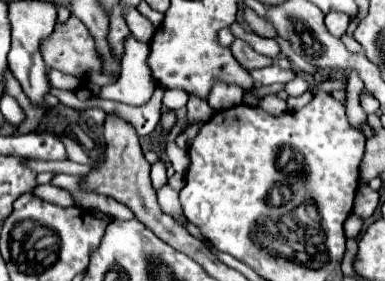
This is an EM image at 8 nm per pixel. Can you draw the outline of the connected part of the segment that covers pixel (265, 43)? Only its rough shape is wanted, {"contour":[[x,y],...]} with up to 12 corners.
{"contour":[[238,23],[230,25],[238,39],[250,43],[266,57],[280,55],[276,39],[258,37],[244,31]]}

